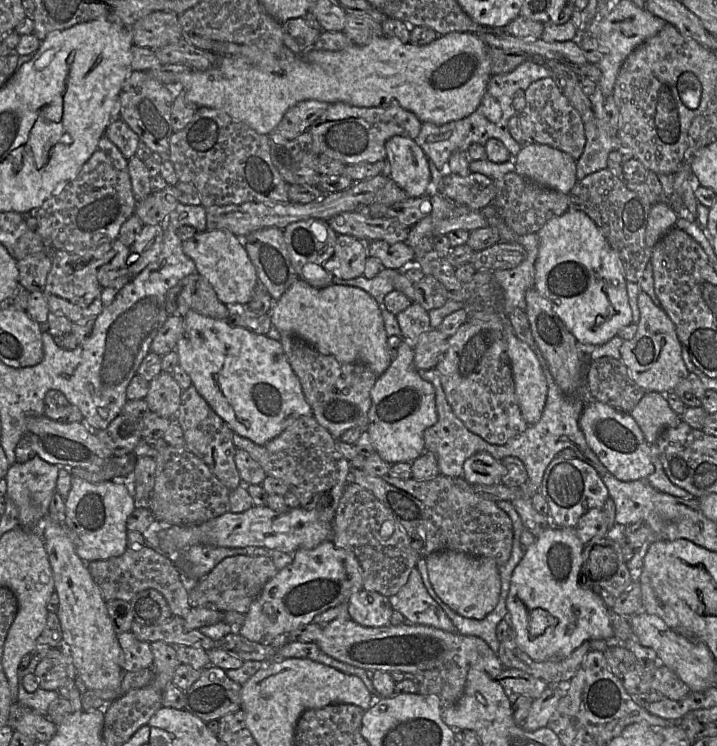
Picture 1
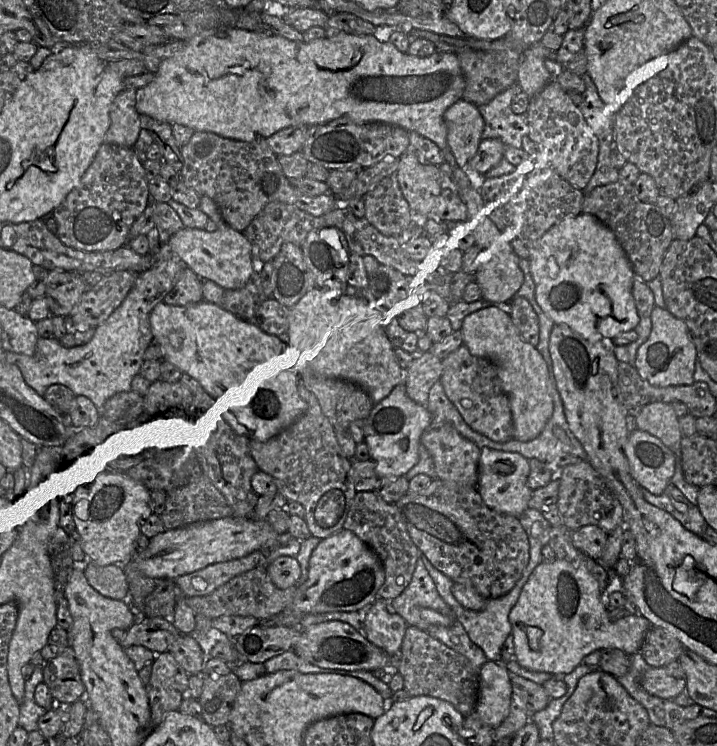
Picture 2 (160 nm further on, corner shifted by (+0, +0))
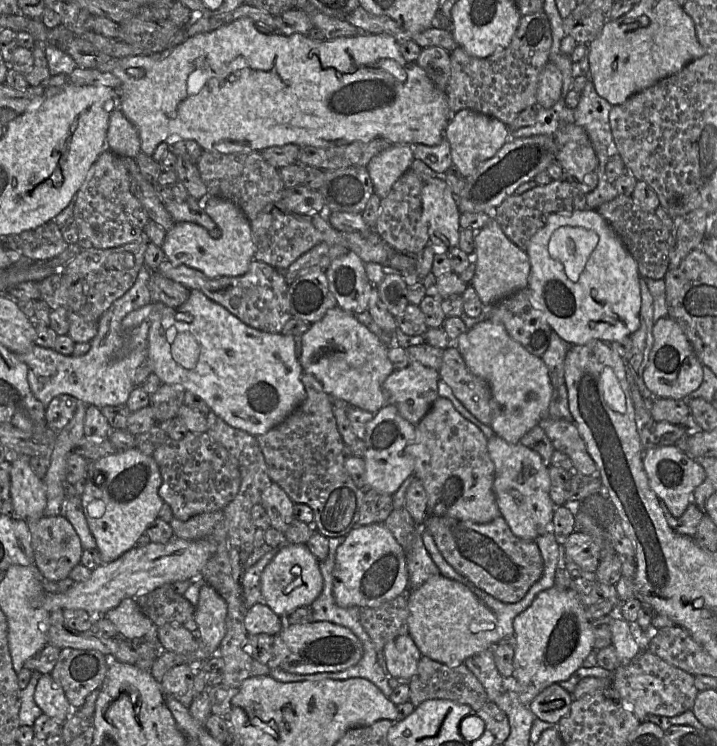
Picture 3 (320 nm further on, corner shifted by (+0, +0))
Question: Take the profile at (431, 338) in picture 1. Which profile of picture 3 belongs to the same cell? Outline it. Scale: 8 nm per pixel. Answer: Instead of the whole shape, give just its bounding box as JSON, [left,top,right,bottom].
[383,363,439,425]

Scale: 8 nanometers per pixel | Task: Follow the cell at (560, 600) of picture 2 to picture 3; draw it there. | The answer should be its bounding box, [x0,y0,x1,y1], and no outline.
[513,586,594,707]

